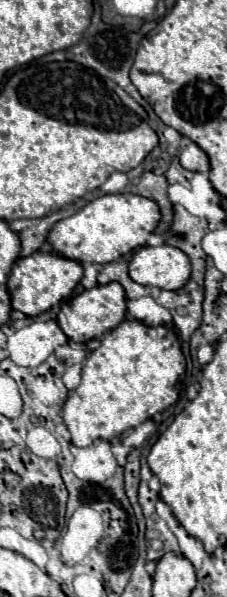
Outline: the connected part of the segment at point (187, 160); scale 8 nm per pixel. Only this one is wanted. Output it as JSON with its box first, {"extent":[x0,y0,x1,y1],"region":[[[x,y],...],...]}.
{"extent":[178,142,210,172],"region":[[[192,142],[184,148],[180,148],[178,152],[178,162],[182,168],[192,170],[192,172],[208,172],[210,170],[210,162],[208,156]]]}

